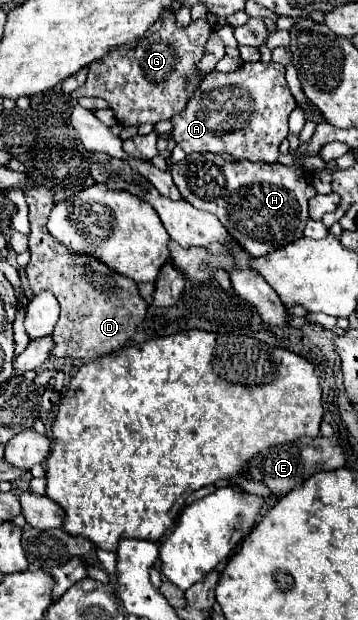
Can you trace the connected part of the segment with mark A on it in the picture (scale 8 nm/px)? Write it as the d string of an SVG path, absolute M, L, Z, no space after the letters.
M246 62L228 74L210 72L186 110L172 118L172 136L186 154L226 152L240 160L276 162L278 146L288 136L288 116L294 108L296 100L286 86L284 66L276 62Z

